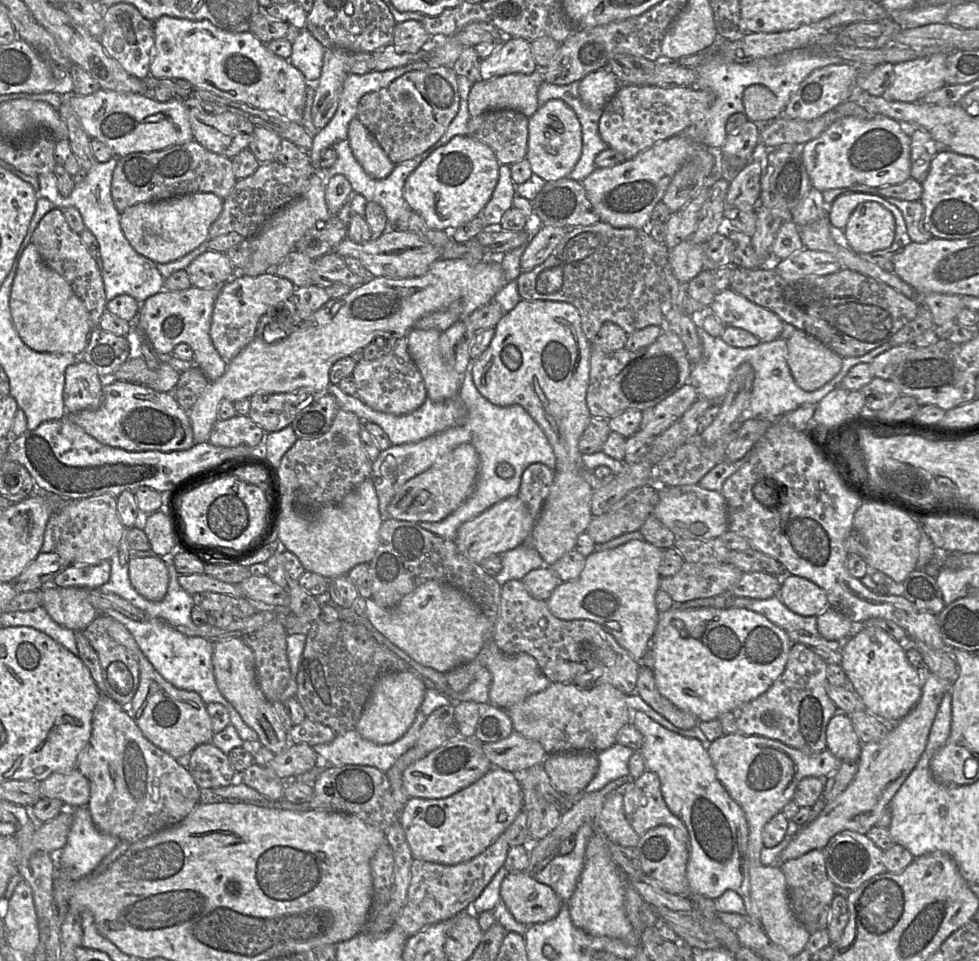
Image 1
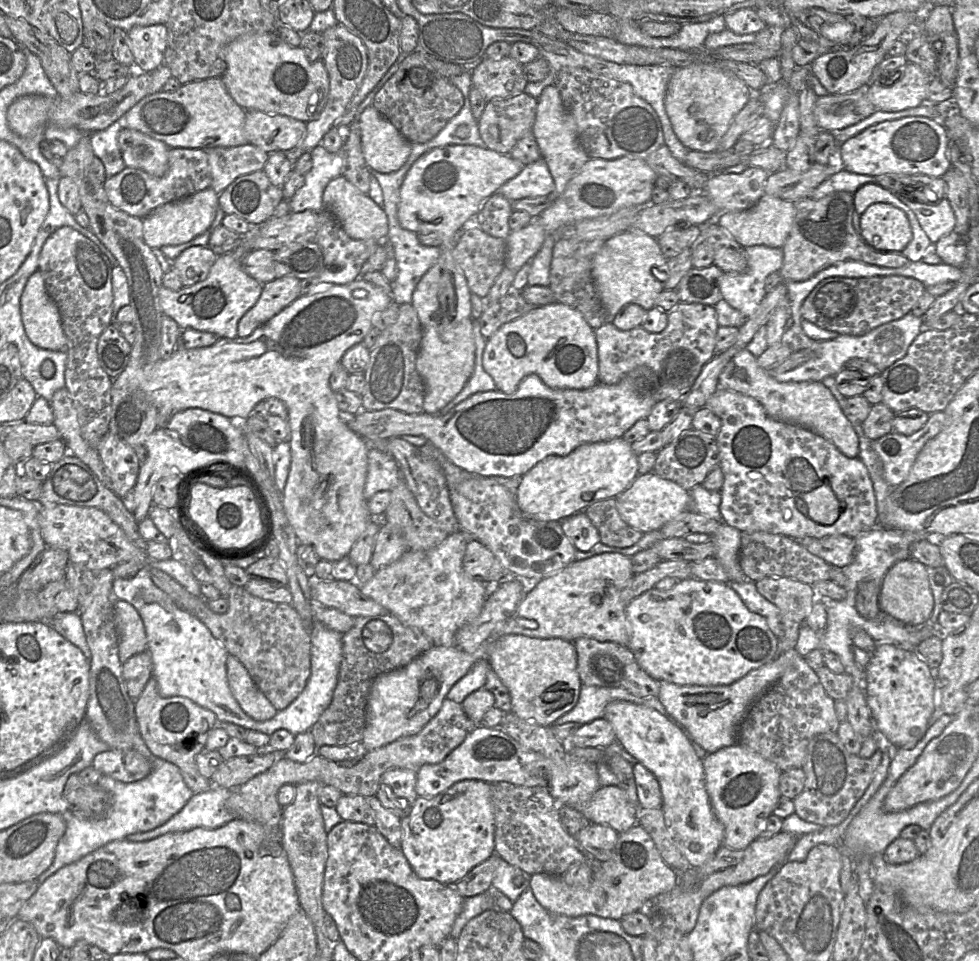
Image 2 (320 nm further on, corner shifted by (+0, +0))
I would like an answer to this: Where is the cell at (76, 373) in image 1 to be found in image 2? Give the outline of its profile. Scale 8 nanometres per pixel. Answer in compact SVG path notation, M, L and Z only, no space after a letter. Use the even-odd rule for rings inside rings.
M107 432L96 450L110 478L110 489L122 499L134 487L141 465L134 447Z

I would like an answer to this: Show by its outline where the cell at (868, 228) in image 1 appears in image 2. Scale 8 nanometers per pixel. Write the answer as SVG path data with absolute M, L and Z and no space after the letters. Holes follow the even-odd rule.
M889 203L870 205L860 215L862 238L876 250L902 251L912 239L907 215Z

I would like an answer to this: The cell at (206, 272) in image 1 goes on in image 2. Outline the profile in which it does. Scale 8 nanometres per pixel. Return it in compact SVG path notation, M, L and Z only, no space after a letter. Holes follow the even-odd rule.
M208 245L192 246L171 261L172 269L178 273L183 286L188 287L207 278L217 257Z

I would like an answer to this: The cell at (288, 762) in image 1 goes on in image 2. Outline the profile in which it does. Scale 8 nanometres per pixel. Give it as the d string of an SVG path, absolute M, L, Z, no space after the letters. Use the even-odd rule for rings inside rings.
M270 751L262 756L236 757L224 761L213 775L211 783L214 786L230 790L239 787L269 770L285 757L285 753Z

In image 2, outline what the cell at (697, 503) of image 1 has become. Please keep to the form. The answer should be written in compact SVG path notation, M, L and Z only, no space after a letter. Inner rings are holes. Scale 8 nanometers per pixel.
M650 472L639 474L615 499L622 520L644 534L659 530L665 523L689 509L690 496L689 492L677 483Z

